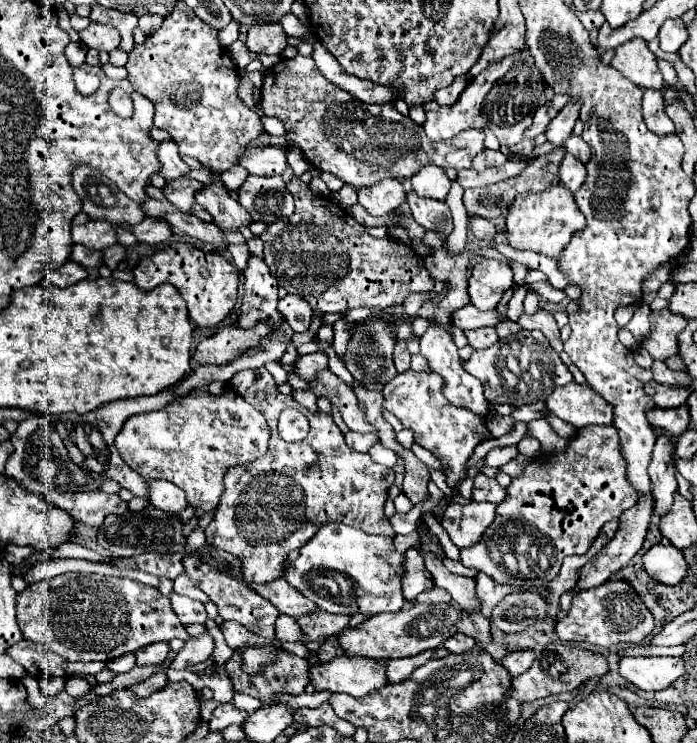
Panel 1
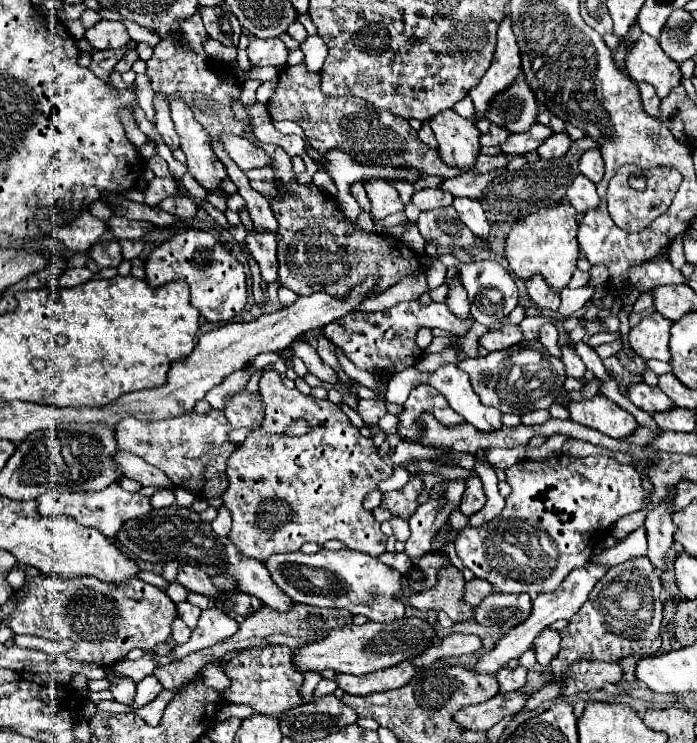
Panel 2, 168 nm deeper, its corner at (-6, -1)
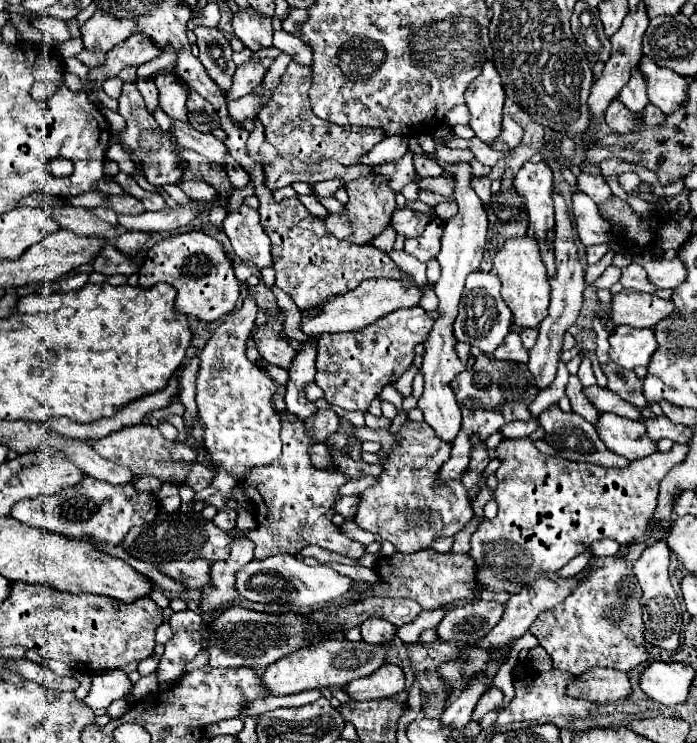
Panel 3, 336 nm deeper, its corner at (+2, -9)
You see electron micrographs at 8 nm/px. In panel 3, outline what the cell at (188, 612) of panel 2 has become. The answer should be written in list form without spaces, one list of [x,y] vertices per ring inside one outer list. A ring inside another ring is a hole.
[[[196,610],[174,612],[170,618],[170,626],[174,630],[174,636],[166,644],[166,652],[162,654],[160,666],[156,670],[158,686],[176,682],[184,674],[186,664],[204,648],[202,618]]]

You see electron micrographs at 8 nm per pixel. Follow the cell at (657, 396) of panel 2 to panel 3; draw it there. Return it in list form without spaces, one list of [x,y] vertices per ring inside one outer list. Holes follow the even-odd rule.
[[[588,386],[588,388],[582,388],[584,396],[594,404],[594,408],[598,412],[610,412],[610,414],[616,414],[616,416],[624,416],[624,418],[630,418],[630,420],[638,420],[640,418],[640,412],[628,404],[626,400],[622,400],[620,396],[616,396],[616,392],[608,390],[608,388],[600,388],[600,386]]]

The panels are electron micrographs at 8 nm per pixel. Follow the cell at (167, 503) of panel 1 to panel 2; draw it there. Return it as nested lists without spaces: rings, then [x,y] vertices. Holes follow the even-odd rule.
[[[116,452],[114,462],[120,466],[124,476],[140,482],[142,486],[154,486],[158,490],[174,490],[172,482],[168,480],[168,476],[164,476],[164,472],[160,472],[158,468],[152,468],[148,462],[140,460],[134,454]]]

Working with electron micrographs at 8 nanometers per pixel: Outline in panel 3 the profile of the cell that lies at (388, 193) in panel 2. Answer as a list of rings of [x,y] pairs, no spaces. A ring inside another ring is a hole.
[[[364,176],[360,180],[352,180],[352,184],[344,186],[348,192],[348,202],[344,204],[344,212],[340,214],[328,214],[324,224],[328,232],[336,234],[336,238],[344,238],[352,244],[370,244],[376,236],[384,232],[384,228],[390,222],[392,212],[396,210],[394,192],[388,188],[388,180],[384,176]]]

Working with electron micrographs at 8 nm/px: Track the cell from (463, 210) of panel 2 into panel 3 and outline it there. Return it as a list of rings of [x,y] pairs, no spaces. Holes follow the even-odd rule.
[[[448,200],[448,202],[438,204],[438,206],[436,206],[436,212],[438,212],[438,216],[440,216],[442,220],[448,220],[448,218],[456,216],[458,206],[456,206],[456,202],[454,202],[454,200]]]

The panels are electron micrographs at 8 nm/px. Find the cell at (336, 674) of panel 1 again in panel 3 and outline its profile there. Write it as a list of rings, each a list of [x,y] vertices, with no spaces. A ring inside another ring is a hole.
[[[382,664],[372,676],[346,684],[346,694],[352,700],[380,700],[396,696],[404,690],[404,672],[396,664]]]

